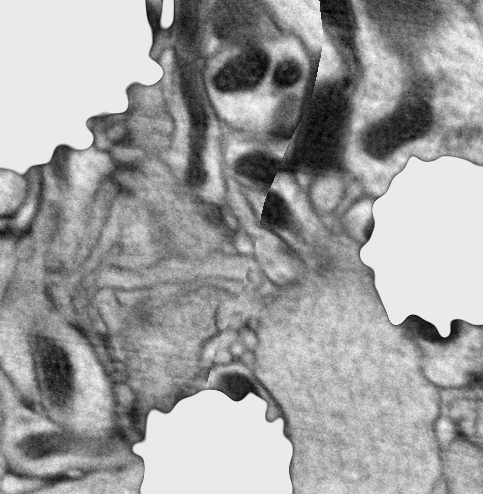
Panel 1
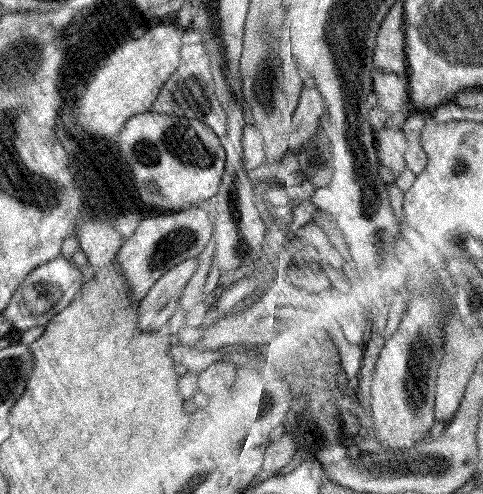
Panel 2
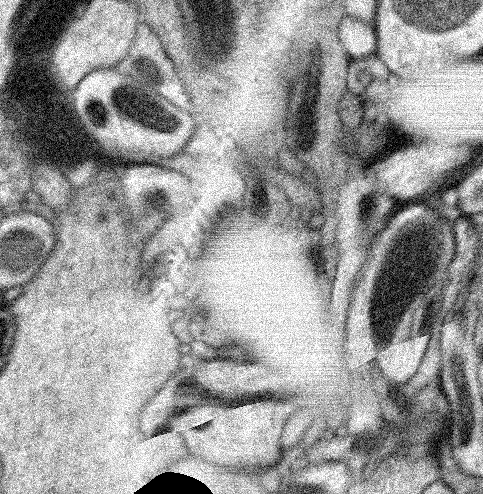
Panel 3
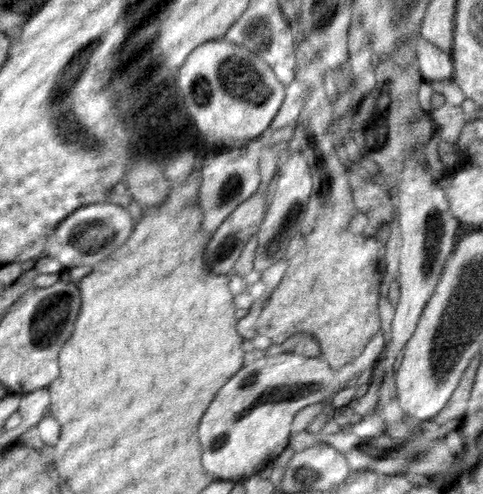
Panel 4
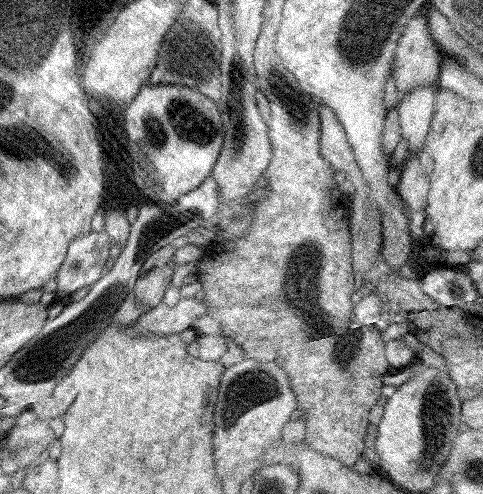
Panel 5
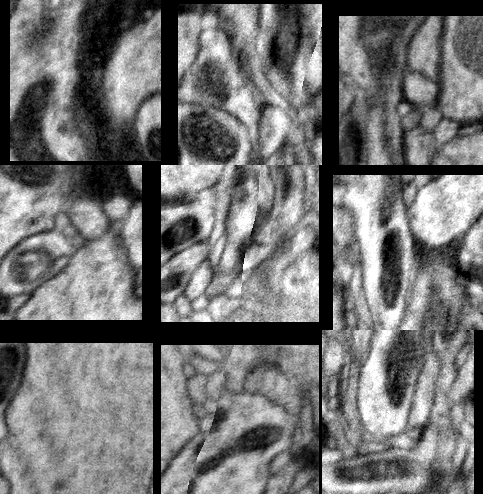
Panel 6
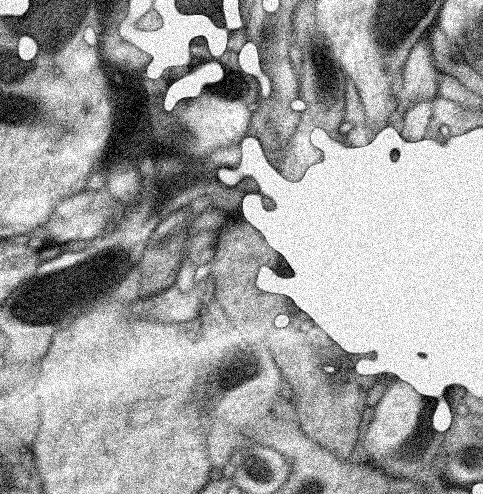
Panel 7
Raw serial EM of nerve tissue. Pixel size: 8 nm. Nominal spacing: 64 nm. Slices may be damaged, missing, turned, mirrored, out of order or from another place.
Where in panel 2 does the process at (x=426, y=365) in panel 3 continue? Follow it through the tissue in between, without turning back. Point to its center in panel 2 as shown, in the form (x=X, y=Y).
(x=462, y=347)

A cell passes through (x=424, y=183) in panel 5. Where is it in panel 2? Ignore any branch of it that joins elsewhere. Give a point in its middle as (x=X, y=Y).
(x=392, y=144)

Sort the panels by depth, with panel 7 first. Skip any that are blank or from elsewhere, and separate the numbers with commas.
7, 5, 1, 2, 6, 4, 3

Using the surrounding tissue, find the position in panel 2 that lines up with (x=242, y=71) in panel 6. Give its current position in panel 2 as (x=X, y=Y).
(x=225, y=89)

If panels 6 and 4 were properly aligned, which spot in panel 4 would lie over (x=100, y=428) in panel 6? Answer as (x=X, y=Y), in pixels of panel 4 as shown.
(x=151, y=372)

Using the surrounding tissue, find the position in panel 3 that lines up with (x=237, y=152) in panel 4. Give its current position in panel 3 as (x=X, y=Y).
(x=152, y=168)

